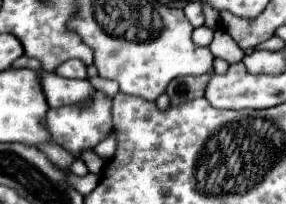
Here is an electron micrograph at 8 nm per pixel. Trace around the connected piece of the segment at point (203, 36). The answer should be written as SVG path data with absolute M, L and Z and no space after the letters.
M206 26L194 28L194 32L192 32L192 40L194 40L194 44L198 44L198 46L210 46L212 36L214 36L214 30L210 30L210 28L206 28Z

